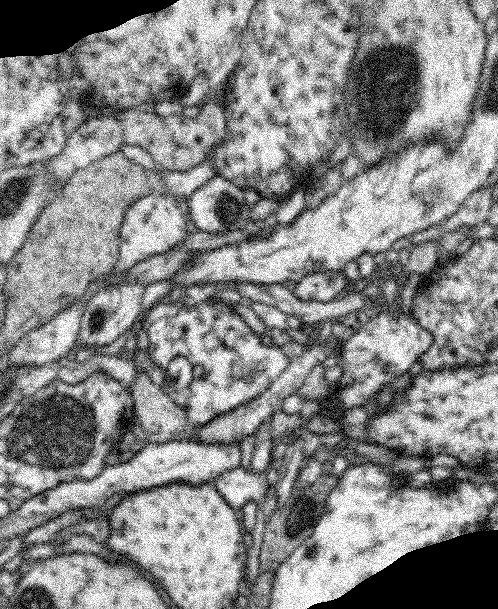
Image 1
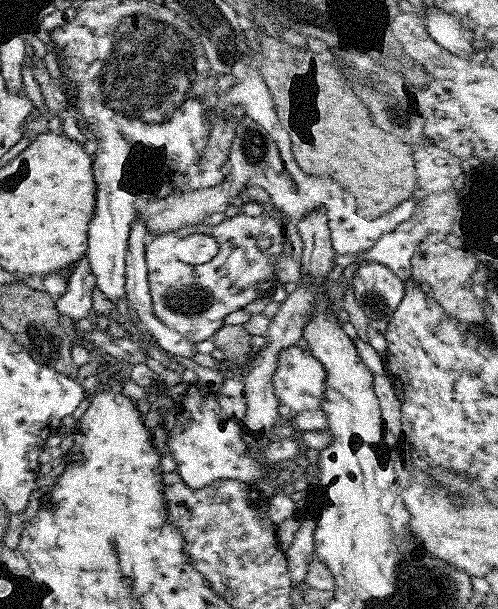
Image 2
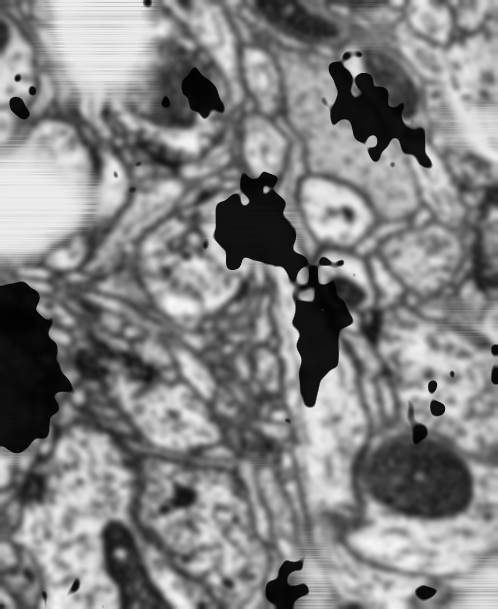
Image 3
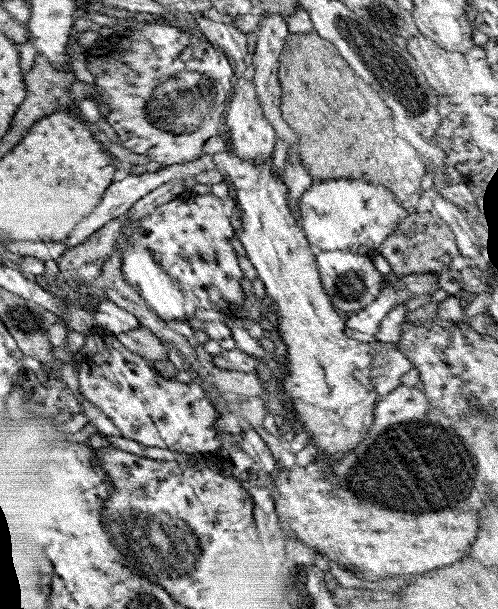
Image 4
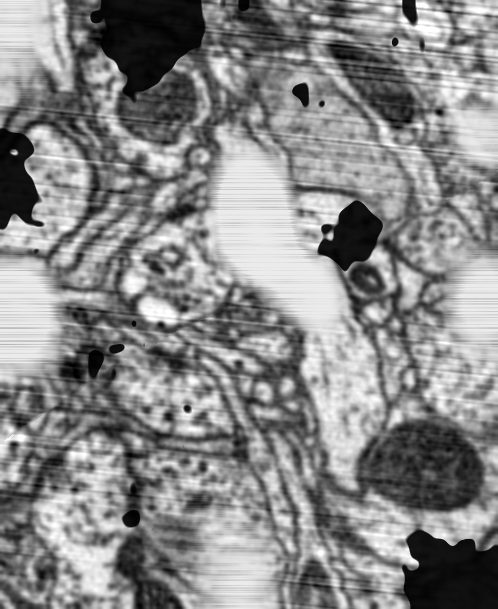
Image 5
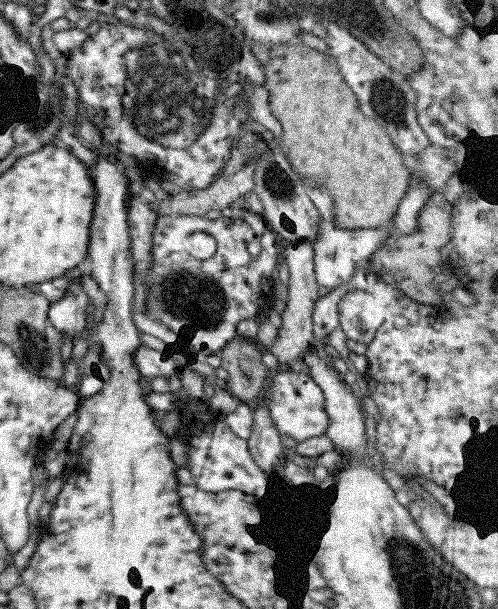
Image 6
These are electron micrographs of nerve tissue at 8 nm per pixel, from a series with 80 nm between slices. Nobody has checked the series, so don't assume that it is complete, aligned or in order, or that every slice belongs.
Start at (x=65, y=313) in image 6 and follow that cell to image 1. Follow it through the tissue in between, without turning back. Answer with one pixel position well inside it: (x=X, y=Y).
(x=237, y=486)

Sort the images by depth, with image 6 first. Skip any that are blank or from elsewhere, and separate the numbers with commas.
6, 2, 1, 3, 5, 4

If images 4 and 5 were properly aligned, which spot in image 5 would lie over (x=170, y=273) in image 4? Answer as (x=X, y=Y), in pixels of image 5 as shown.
(x=168, y=287)

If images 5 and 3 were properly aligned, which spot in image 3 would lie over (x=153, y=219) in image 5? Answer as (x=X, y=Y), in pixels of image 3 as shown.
(x=179, y=203)

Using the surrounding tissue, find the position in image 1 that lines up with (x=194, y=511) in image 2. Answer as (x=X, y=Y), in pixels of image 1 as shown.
(x=450, y=330)

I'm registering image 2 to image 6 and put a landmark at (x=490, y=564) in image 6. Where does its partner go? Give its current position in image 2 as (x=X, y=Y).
(x=486, y=552)

